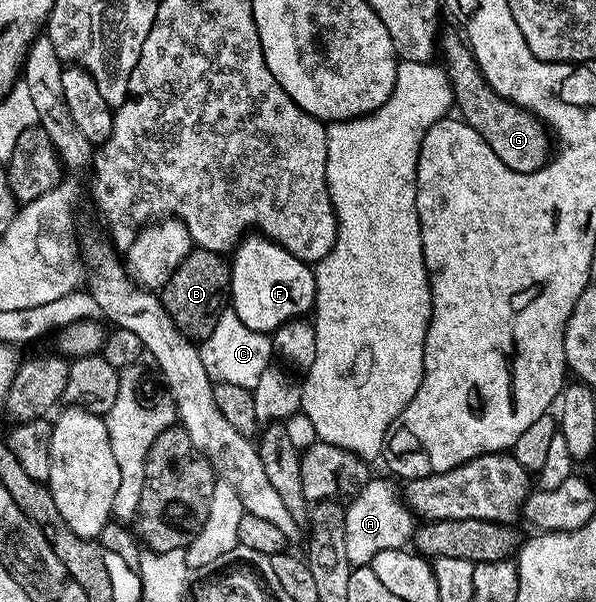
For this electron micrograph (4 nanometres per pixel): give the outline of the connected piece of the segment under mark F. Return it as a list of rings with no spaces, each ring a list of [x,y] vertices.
[[[245,235],[231,253],[230,263],[230,308],[252,330],[272,334],[291,320],[307,317],[315,309],[316,274],[313,265],[299,260],[290,254],[290,250],[274,243],[267,236]]]

